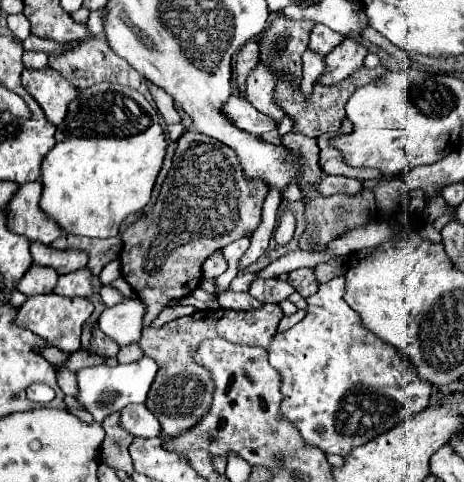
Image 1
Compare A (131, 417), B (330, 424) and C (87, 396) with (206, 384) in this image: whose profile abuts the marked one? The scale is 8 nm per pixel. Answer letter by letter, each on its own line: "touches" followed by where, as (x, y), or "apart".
A: touches (156, 417)
B: touches (271, 339)
C: touches (154, 376)

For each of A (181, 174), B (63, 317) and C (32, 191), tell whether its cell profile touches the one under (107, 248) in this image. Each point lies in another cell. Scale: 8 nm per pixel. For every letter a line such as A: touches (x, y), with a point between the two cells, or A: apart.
A: touches (122, 245)
B: apart
C: touches (57, 238)

